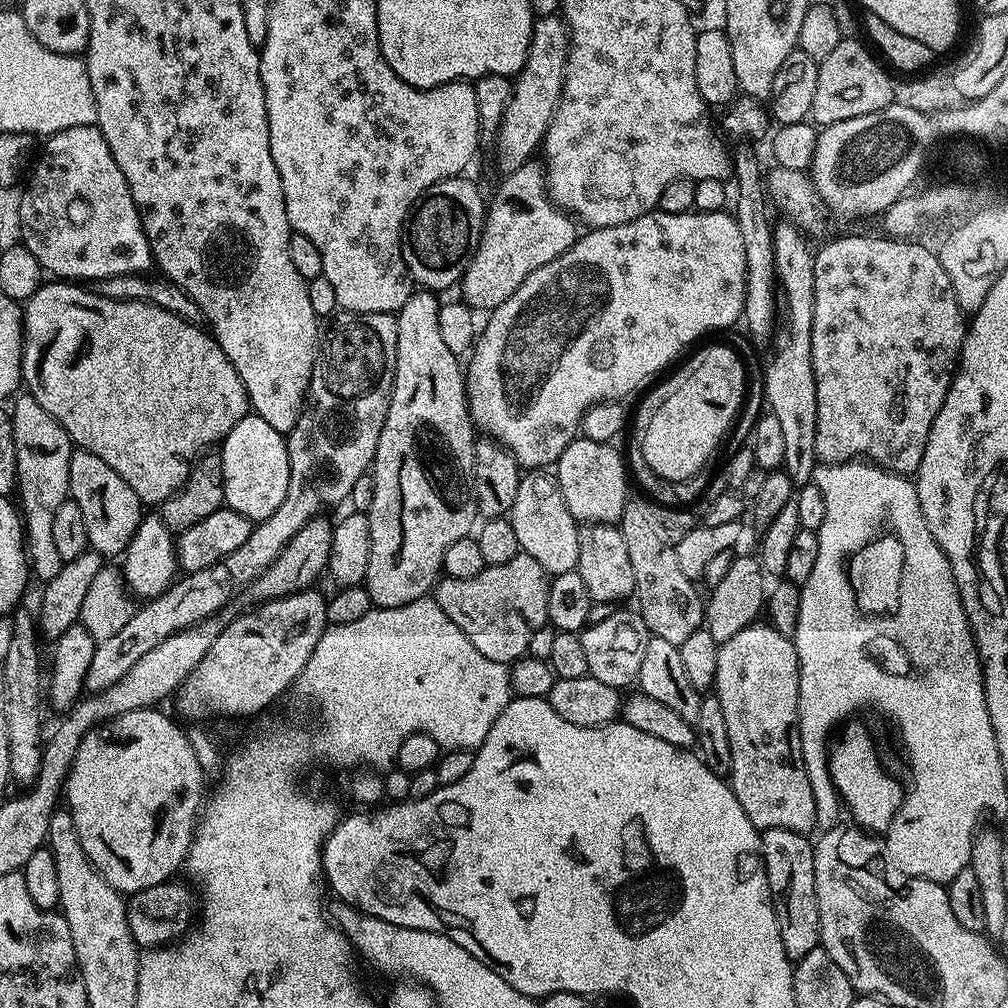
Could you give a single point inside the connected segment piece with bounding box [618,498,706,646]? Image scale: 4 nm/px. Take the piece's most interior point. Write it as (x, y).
(669, 604)

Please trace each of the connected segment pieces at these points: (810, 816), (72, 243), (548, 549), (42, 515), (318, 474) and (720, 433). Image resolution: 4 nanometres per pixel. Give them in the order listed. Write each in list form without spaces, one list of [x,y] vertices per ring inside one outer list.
[[[757,622],[746,630],[740,630],[734,638],[720,645],[718,654],[718,670],[716,671],[716,683],[714,694],[722,702],[722,714],[726,717],[726,734],[730,734],[730,758],[732,759],[732,771],[730,783],[732,793],[738,798],[746,818],[756,829],[781,828],[782,830],[794,830],[805,834],[811,833],[811,828],[817,827],[816,811],[814,810],[814,780],[806,774],[804,759],[802,758],[802,742],[800,741],[800,663],[792,636],[783,636],[776,628],[767,622]]]
[[[88,125],[86,127],[68,127],[64,131],[55,132],[54,135],[47,137],[43,141],[44,153],[35,161],[34,167],[31,169],[30,175],[27,177],[28,186],[23,189],[21,198],[20,214],[21,214],[21,241],[30,250],[30,254],[34,254],[34,258],[38,258],[40,267],[45,273],[54,275],[56,278],[63,278],[68,282],[88,282],[84,280],[93,280],[99,282],[102,280],[112,280],[116,276],[134,276],[137,274],[147,273],[147,268],[153,267],[154,257],[152,255],[152,246],[148,241],[148,235],[144,232],[144,221],[140,214],[140,209],[136,207],[134,198],[130,194],[130,186],[126,182],[126,178],[122,174],[122,170],[118,170],[118,162],[114,162],[114,154],[110,154],[110,146],[106,146],[106,138],[100,132],[96,125]]]
[[[532,470],[521,475],[518,498],[514,498],[510,519],[523,555],[534,558],[534,562],[552,576],[577,571],[582,528],[572,517],[555,475],[544,470]]]
[[[27,394],[20,395],[11,401],[13,404],[12,408],[10,407],[16,451],[18,497],[20,496],[24,502],[22,514],[31,571],[35,579],[37,576],[40,582],[47,582],[58,575],[58,570],[62,570],[64,565],[62,554],[58,554],[57,545],[54,543],[54,516],[70,496],[68,483],[74,445],[63,426],[53,416],[46,414],[46,410],[38,406],[34,397]]]
[[[341,311],[331,321],[332,324],[323,333],[316,350],[316,365],[312,371],[312,383],[306,396],[303,412],[300,413],[294,430],[287,433],[288,461],[290,462],[290,486],[282,506],[270,514],[270,518],[259,521],[253,527],[250,538],[234,550],[219,564],[206,570],[189,572],[181,575],[162,595],[153,597],[140,609],[131,613],[129,621],[118,634],[108,641],[97,643],[90,670],[84,679],[85,689],[97,694],[107,691],[142,662],[146,654],[158,647],[168,638],[201,624],[204,620],[213,619],[228,604],[228,599],[239,588],[247,589],[280,557],[281,552],[292,541],[303,527],[321,515],[323,508],[332,508],[351,497],[358,478],[362,478],[371,469],[376,458],[378,438],[386,422],[388,403],[392,401],[392,387],[396,377],[396,316],[390,312],[346,312]]]
[[[712,344],[709,348],[699,348],[675,369],[677,372],[669,380],[661,379],[640,404],[640,416],[648,420],[640,452],[649,470],[664,482],[685,480],[705,467],[716,448],[718,452],[723,445],[728,428],[744,402],[744,362],[735,347]]]

